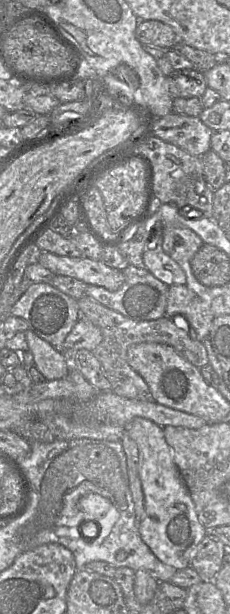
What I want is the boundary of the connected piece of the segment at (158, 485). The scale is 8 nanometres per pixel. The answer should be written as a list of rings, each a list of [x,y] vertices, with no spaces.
[[[135,418],[124,428],[136,442],[140,454],[139,476],[145,501],[145,517],[138,525],[141,539],[161,562],[177,570],[185,569],[190,566],[207,529],[199,521],[195,504],[173,461],[163,427],[144,418]]]

